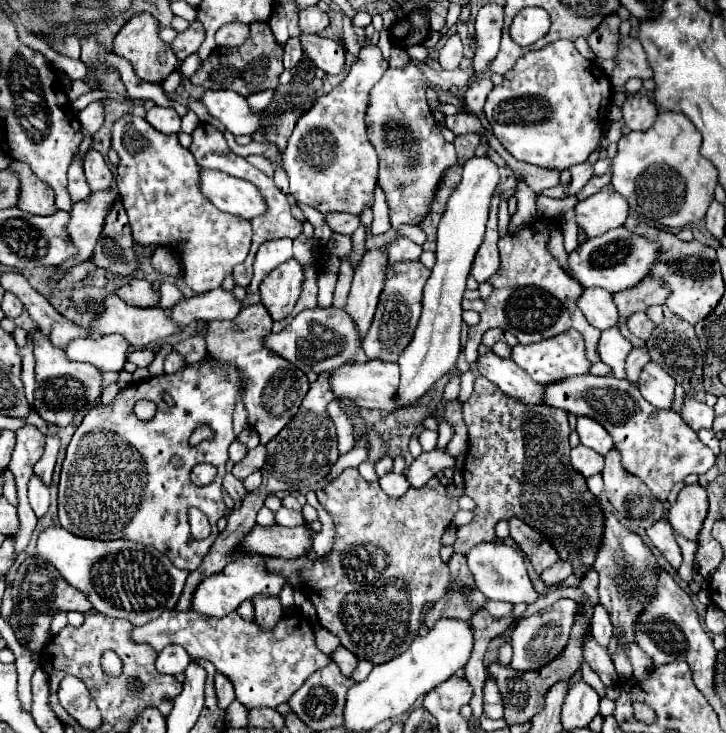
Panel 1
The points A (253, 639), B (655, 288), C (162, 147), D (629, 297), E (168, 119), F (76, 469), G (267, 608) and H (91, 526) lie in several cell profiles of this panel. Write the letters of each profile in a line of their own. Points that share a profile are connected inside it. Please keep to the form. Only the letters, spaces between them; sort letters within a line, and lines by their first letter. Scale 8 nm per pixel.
A
B D
C
E
F H
G

